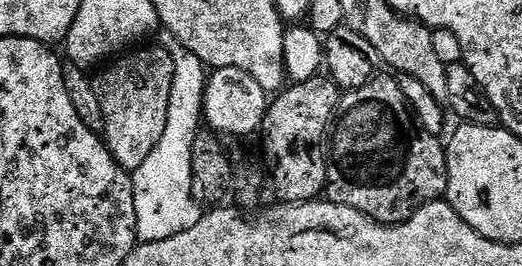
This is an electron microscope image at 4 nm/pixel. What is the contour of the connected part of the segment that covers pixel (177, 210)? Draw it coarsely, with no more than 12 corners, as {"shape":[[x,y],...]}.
{"shape":[[175,36],[167,129],[131,175],[137,237],[194,227],[189,145],[207,68]]}

